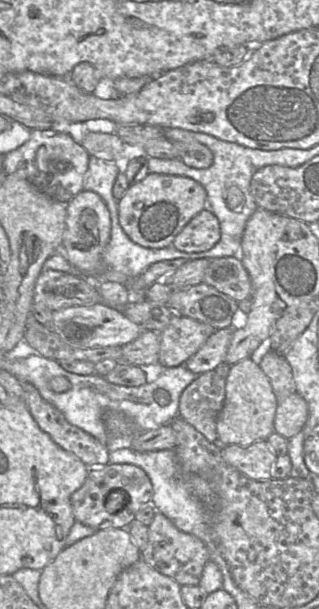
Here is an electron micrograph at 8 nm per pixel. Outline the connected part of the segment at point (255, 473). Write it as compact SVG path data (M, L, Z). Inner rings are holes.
M259 440L249 446L222 446L223 458L239 472L256 481L272 478L277 455L267 441Z

